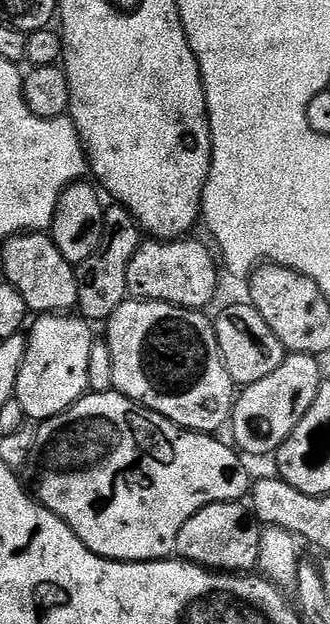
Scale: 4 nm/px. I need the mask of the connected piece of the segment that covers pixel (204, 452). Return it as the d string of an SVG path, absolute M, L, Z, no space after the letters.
M89 391L79 401L75 401L65 413L43 422L36 429L34 450L36 478L33 479L31 488L34 490L36 500L51 513L61 517L74 531L74 535L78 535L78 539L82 539L82 543L86 543L86 547L90 547L90 551L94 551L100 557L111 561L162 561L171 558L176 553L178 531L182 531L182 527L186 527L189 519L198 511L202 511L202 507L223 501L243 502L249 496L250 481L248 485L248 469L244 466L245 458L227 440L224 442L219 441L220 439L219 436L207 433L190 433L170 419L150 411L145 405L139 405L137 401L132 401L118 392L93 393Z

